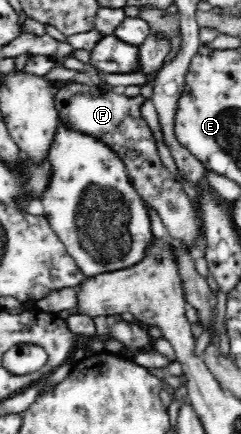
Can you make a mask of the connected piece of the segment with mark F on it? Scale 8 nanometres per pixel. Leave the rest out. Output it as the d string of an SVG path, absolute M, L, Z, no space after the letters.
M107 84L105 87L103 89L95 85L92 87L93 93L85 91L84 96L65 101L62 105L59 103L57 113L60 123L74 133L97 139L119 156L130 183L138 191L138 195L159 214L170 235L192 246L199 220L195 217L194 209L181 184L161 162L157 141L141 115L145 97L141 94L128 97L121 89Z

